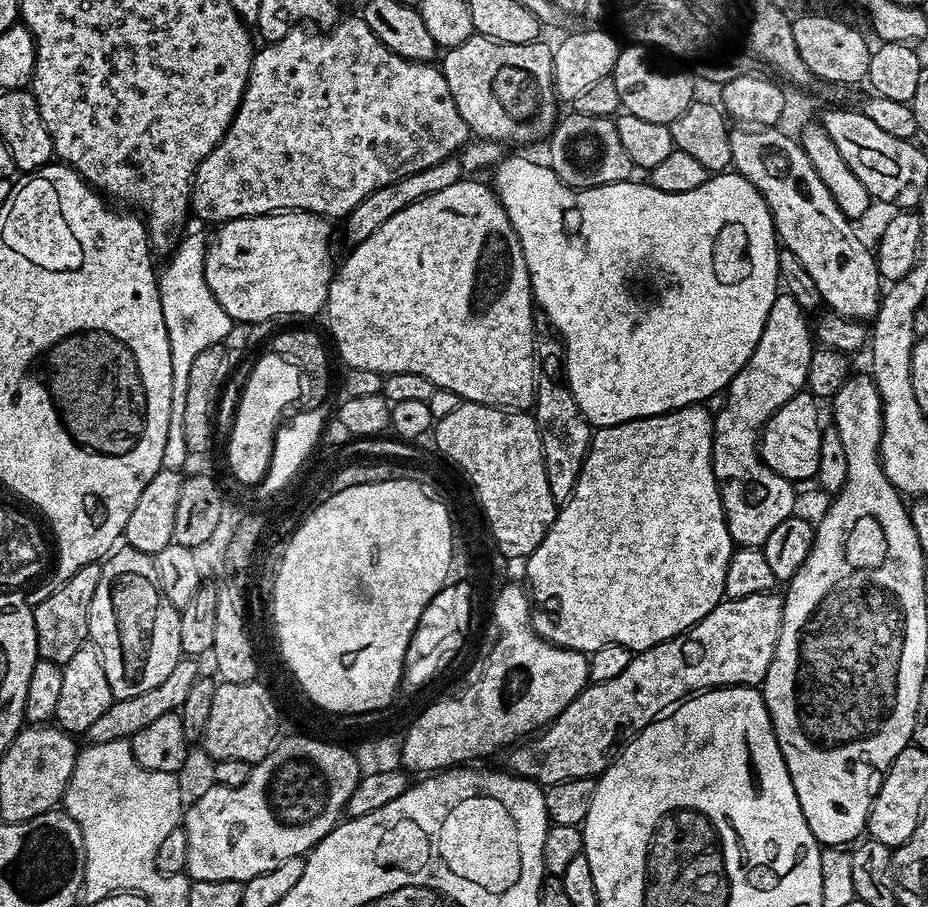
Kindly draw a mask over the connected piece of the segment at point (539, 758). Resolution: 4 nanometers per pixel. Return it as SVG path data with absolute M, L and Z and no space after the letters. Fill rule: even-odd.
M771 591L750 594L741 600L725 598L694 627L666 642L650 646L644 652L635 653L630 666L626 666L622 674L610 678L610 682L589 683L588 687L578 694L578 698L574 698L574 702L570 702L570 706L566 706L566 710L562 710L562 714L558 714L558 718L554 718L551 724L507 749L507 771L513 776L521 776L541 786L574 778L599 777L620 755L624 745L636 737L637 732L685 698L710 688L763 685L770 670L770 662L776 653L778 634L782 626L784 601L776 595L775 591Z

